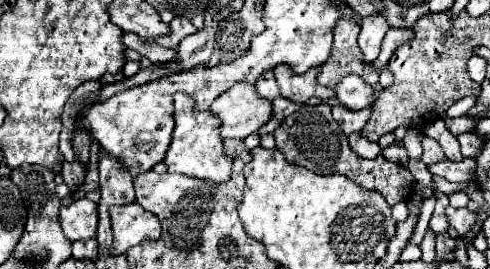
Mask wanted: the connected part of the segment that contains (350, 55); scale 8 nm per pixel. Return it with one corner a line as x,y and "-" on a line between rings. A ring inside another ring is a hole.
339,20
333,30
333,50
327,62
319,68
317,82
327,88
335,88
345,76
357,74
369,86
377,86
379,74
371,66
363,66
363,58
357,46
359,24
353,20

